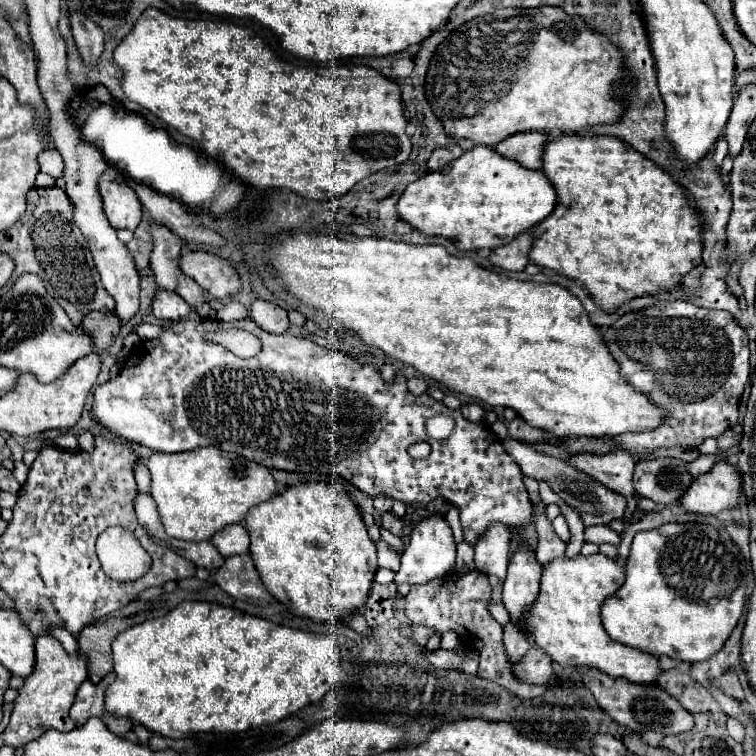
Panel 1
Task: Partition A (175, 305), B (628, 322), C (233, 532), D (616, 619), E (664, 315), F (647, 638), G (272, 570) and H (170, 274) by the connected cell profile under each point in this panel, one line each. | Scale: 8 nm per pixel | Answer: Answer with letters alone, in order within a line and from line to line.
A
B E
C
D F
G
H

